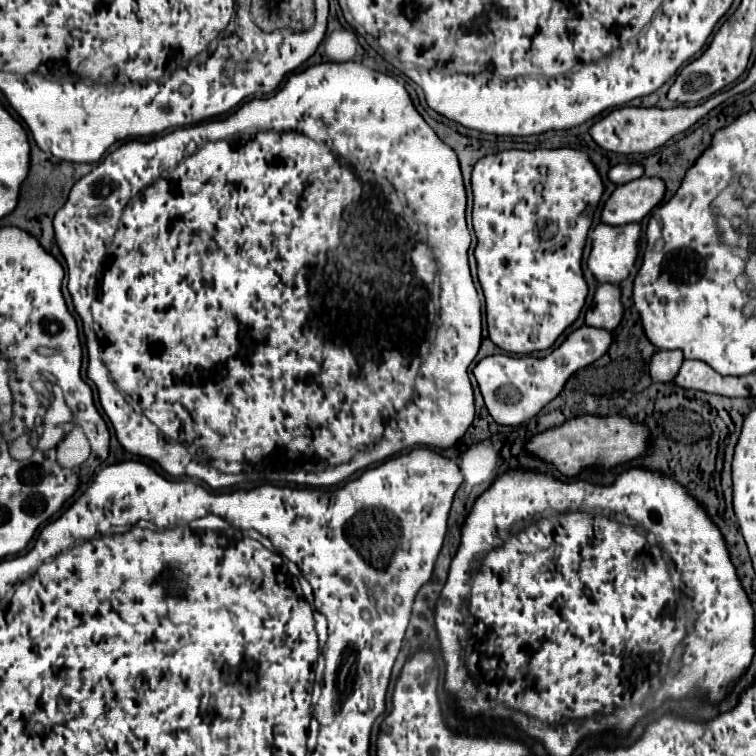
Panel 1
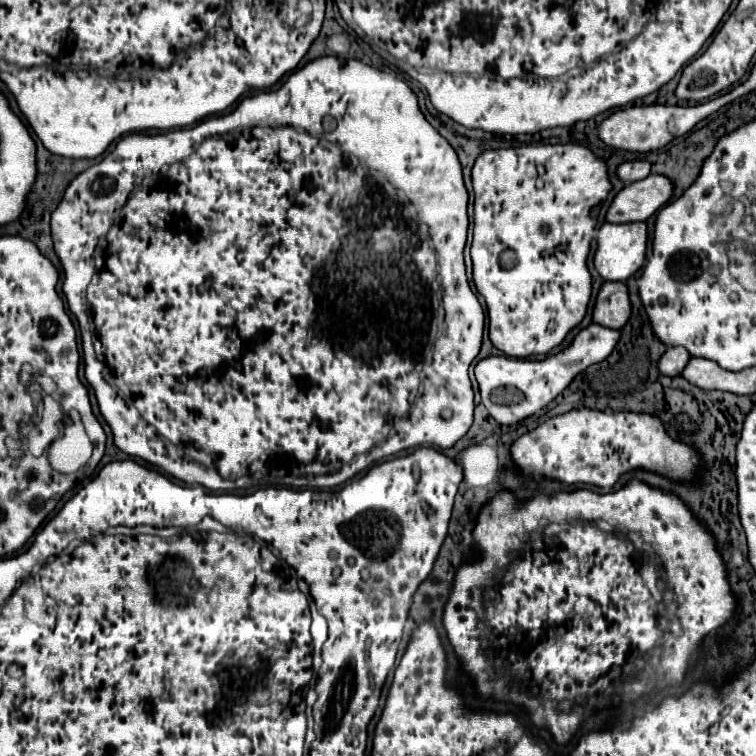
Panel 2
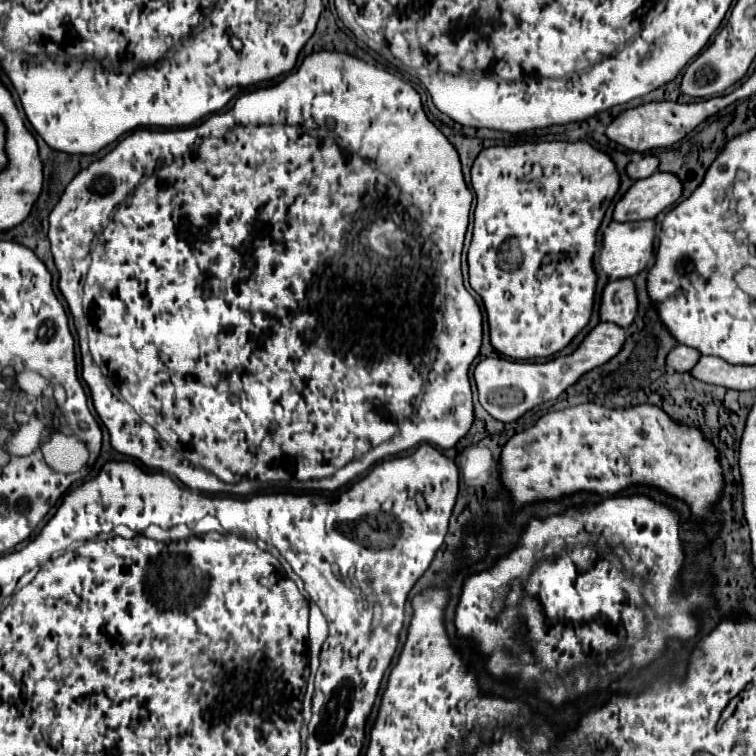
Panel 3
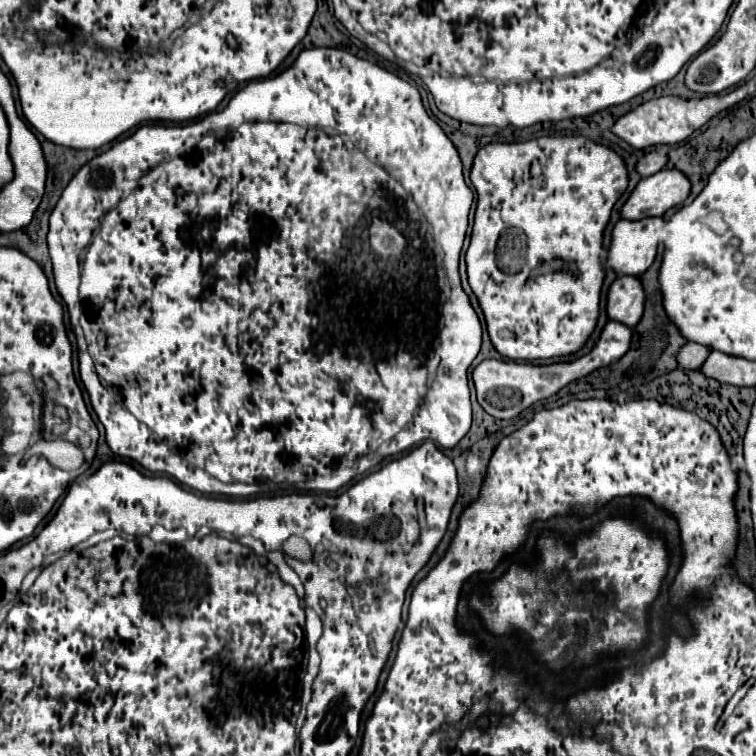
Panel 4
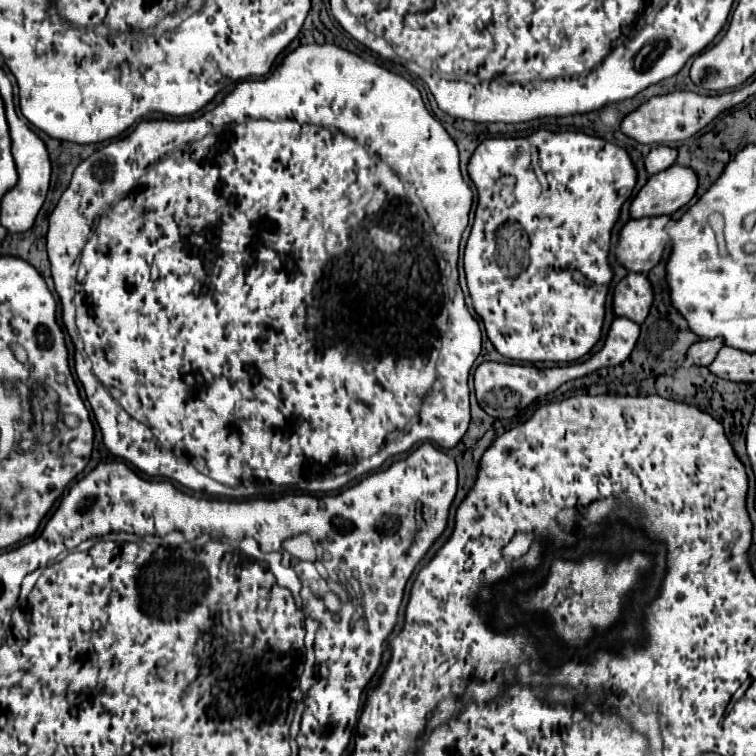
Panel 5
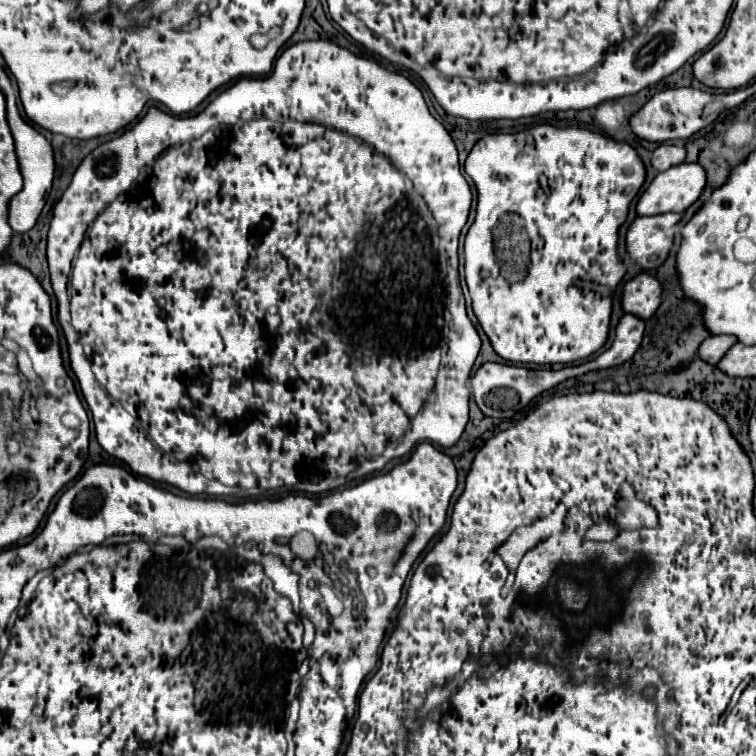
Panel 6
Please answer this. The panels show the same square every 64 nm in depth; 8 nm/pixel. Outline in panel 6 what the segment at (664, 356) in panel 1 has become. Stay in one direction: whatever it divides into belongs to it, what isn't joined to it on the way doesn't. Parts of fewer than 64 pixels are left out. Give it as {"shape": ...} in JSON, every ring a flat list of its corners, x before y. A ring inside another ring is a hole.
{"shape":[[718,334,718,336,710,336,700,344,700,358,710,362,710,364,718,364,724,354,736,344,736,336,728,336,728,334]]}

